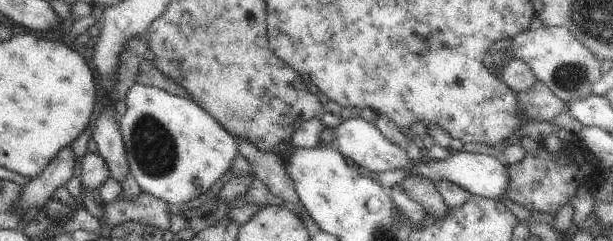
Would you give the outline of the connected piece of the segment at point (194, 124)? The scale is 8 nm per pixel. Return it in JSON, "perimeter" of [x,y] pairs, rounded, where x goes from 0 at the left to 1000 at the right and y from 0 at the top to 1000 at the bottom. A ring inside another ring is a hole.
{"perimeter":[[[230,344],[220,349],[202,407],[204,473],[194,494],[194,531],[201,556],[209,685],[228,780],[263,830],[279,846],[302,846],[331,813],[338,788],[354,780],[365,722],[374,714],[388,606],[385,573],[359,519],[315,411],[285,398],[269,373]]]}

